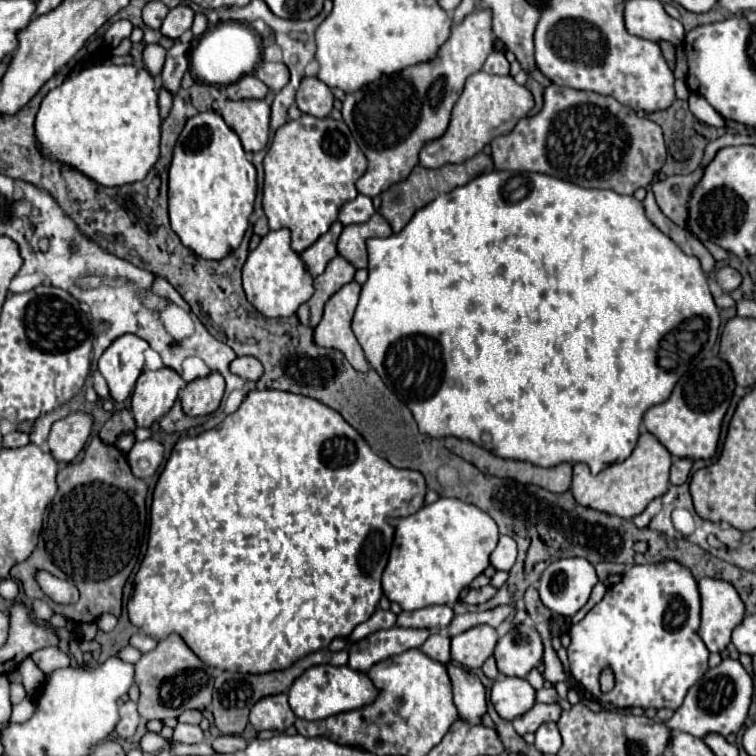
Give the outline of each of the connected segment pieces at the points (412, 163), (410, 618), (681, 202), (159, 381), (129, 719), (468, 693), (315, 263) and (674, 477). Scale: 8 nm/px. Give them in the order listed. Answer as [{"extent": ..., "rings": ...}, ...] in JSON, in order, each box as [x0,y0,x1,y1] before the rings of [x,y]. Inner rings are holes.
[{"extent":[342,11,494,197],"rings":[[[490,11],[470,13],[462,23],[452,25],[450,39],[432,61],[406,67],[396,75],[382,77],[346,95],[342,107],[344,123],[350,127],[352,137],[368,159],[368,169],[356,183],[358,193],[376,197],[390,189],[390,185],[406,181],[410,171],[420,163],[420,149],[446,133],[452,107],[464,89],[464,81],[468,75],[482,69],[494,49],[490,19]]]},{"extent":[396,605,454,631],"rings":[[[434,605],[434,607],[416,609],[416,611],[402,611],[398,615],[396,625],[398,627],[424,627],[424,629],[436,631],[438,627],[448,627],[452,617],[454,617],[452,607]]]},{"extent":[652,169,702,227],"rings":[[[702,169],[694,171],[692,177],[672,175],[672,177],[666,177],[664,181],[656,181],[652,185],[658,207],[670,221],[674,221],[680,227],[686,227],[686,203],[688,203],[688,197],[690,197],[694,185],[698,183],[700,175],[702,175]]]},{"extent":[132,367,184,427],"rings":[[[170,367],[142,371],[132,393],[132,415],[138,427],[150,427],[154,421],[166,415],[184,385],[184,379]]]},{"extent":[116,699,142,739],"rings":[[[128,699],[128,701],[124,701],[124,703],[120,705],[120,721],[118,721],[118,725],[116,725],[116,733],[118,733],[120,737],[128,739],[128,737],[134,735],[134,731],[136,731],[136,727],[138,727],[140,721],[142,721],[142,719],[140,719],[140,715],[138,715],[138,711],[136,711],[136,703]]]},{"extent":[446,665,488,725],"rings":[[[446,665],[448,675],[452,679],[452,691],[454,691],[454,705],[458,709],[460,719],[468,721],[470,725],[482,723],[486,711],[488,711],[488,699],[486,689],[478,675],[470,673],[464,667]]]},{"extent":[300,221,342,277],"rings":[[[336,221],[336,223],[332,223],[332,227],[328,229],[326,235],[322,235],[314,245],[310,245],[310,247],[300,255],[300,257],[304,259],[308,271],[310,271],[314,277],[318,277],[320,273],[324,273],[328,261],[332,261],[332,257],[338,255],[338,253],[336,253],[336,241],[338,241],[340,233],[342,233],[342,225],[340,225],[340,221]]]},{"extent":[670,457,692,485],"rings":[[[674,457],[672,473],[670,473],[670,483],[672,483],[672,485],[682,485],[684,481],[688,481],[690,469],[692,469],[692,461],[690,461],[690,459]]]}]

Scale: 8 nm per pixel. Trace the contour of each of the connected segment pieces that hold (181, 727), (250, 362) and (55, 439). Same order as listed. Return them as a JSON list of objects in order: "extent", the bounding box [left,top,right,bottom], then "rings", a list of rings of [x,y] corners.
[{"extent":[170,723,204,745],"rings":[[[178,723],[178,725],[174,727],[174,733],[172,733],[170,741],[192,745],[192,743],[202,743],[202,741],[204,741],[204,735],[202,735],[202,729],[200,729],[198,725]]]},{"extent":[230,355,262,381],"rings":[[[242,355],[242,357],[236,357],[230,365],[230,371],[234,375],[240,375],[248,381],[258,381],[258,377],[262,375],[262,363],[256,359],[256,357],[248,357],[248,355]]]},{"extent":[48,413,92,461],"rings":[[[84,413],[68,415],[52,425],[48,435],[50,453],[56,461],[74,461],[92,431],[92,417]]]}]

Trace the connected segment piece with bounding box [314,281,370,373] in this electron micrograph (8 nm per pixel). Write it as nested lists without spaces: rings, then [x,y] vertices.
[[[352,281],[328,299],[324,317],[314,329],[314,341],[320,347],[334,347],[342,351],[356,371],[366,373],[370,369],[370,363],[366,361],[364,351],[352,331],[352,317],[360,299],[360,291],[362,287]]]

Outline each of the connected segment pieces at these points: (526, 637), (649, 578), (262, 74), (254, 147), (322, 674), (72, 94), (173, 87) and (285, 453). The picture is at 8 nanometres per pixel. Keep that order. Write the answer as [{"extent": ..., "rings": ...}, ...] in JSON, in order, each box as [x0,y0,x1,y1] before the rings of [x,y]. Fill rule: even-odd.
[{"extent":[496,623,544,677],"rings":[[[530,623],[516,625],[496,643],[498,671],[510,677],[526,677],[542,659],[544,643]]]},{"extent":[568,559,708,711],"rings":[[[670,559],[670,561],[660,561],[660,563],[656,563],[656,565],[634,565],[634,567],[630,567],[630,569],[622,575],[622,579],[620,579],[618,583],[614,583],[614,585],[606,591],[604,599],[602,599],[598,605],[594,605],[580,623],[576,623],[576,625],[570,627],[568,661],[570,661],[572,675],[574,675],[574,679],[576,679],[588,693],[592,693],[596,699],[600,699],[600,701],[604,701],[604,703],[610,703],[610,705],[616,705],[616,707],[642,707],[642,709],[650,709],[650,707],[652,707],[652,709],[662,709],[662,707],[668,707],[668,709],[676,711],[676,709],[682,705],[684,695],[688,693],[688,689],[708,671],[708,649],[706,649],[706,645],[702,643],[702,639],[698,637],[698,625],[700,625],[700,589],[698,589],[696,577],[692,577],[692,573],[688,573],[688,569],[684,569],[684,565],[680,565],[678,561],[672,561],[672,559]],[[606,665],[610,665],[610,667],[614,669],[614,677],[616,677],[616,685],[614,685],[614,689],[612,689],[610,693],[602,693],[602,691],[600,691],[600,683],[598,683],[600,671],[602,671],[602,667],[606,667]]]},{"extent":[254,61,290,93],"rings":[[[262,61],[254,71],[254,75],[268,85],[270,93],[278,93],[290,79],[288,67],[284,63],[270,63],[270,61]]]},{"extent":[214,99,270,153],"rings":[[[264,99],[214,101],[214,111],[238,133],[242,147],[256,153],[269,142],[270,105]]]},{"extent":[290,665,376,721],"rings":[[[314,665],[306,669],[290,687],[290,707],[296,713],[296,717],[306,721],[318,721],[330,715],[338,715],[344,711],[360,709],[366,703],[372,703],[376,697],[376,687],[368,679],[366,673],[354,671],[348,665],[334,667],[334,665]]]},{"extent":[36,63,160,187],"rings":[[[102,63],[72,73],[60,87],[52,89],[36,113],[36,143],[40,153],[56,163],[68,165],[104,187],[142,181],[160,155],[158,89],[152,75],[134,65]]]},{"extent":[162,43,190,95],"rings":[[[174,43],[168,49],[166,55],[166,63],[162,69],[162,87],[166,91],[170,91],[170,95],[176,95],[180,89],[180,81],[184,77],[184,73],[188,71],[188,63],[190,63],[190,45],[188,43]]]},{"extent":[127,389,428,673],"rings":[[[252,389],[238,411],[228,415],[216,429],[204,431],[196,437],[182,437],[174,445],[154,487],[148,551],[134,577],[134,591],[127,604],[128,617],[132,625],[154,639],[164,639],[170,633],[178,633],[204,663],[224,671],[270,673],[288,669],[288,665],[300,657],[326,649],[332,639],[348,637],[358,623],[366,621],[376,611],[376,605],[384,595],[380,577],[388,563],[396,531],[392,521],[420,511],[424,507],[426,491],[428,487],[420,471],[396,469],[378,457],[360,437],[360,433],[348,425],[348,421],[344,421],[344,417],[340,417],[340,413],[336,413],[332,407],[296,393]]]}]

